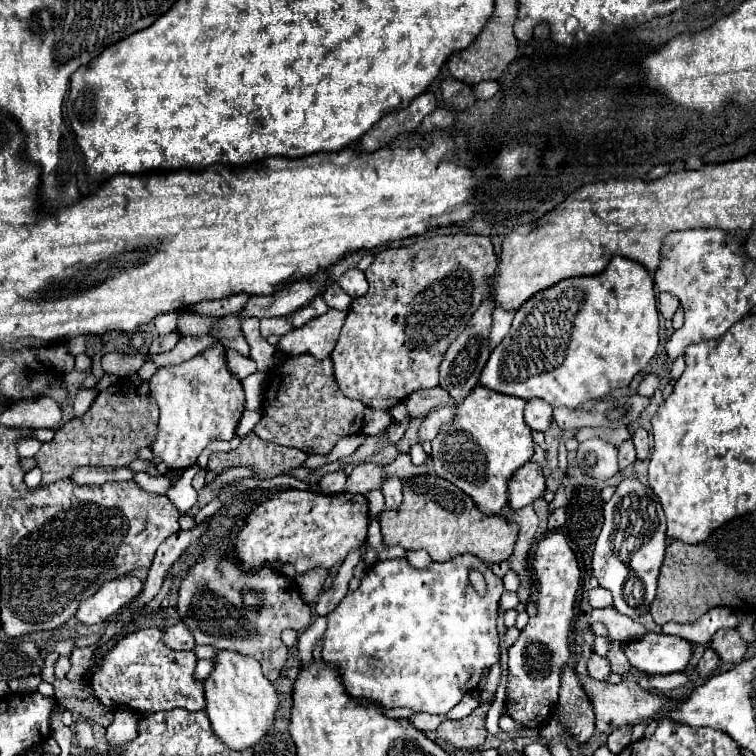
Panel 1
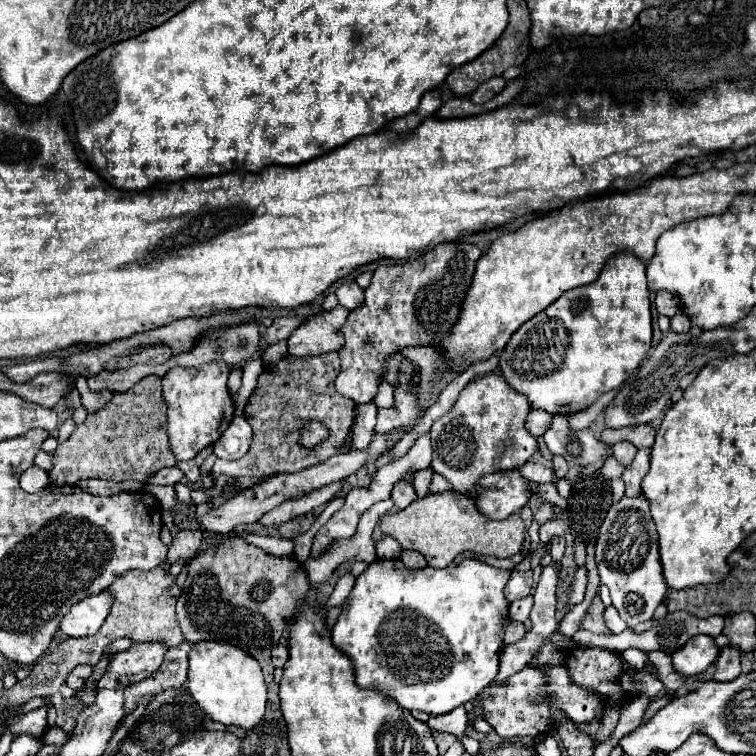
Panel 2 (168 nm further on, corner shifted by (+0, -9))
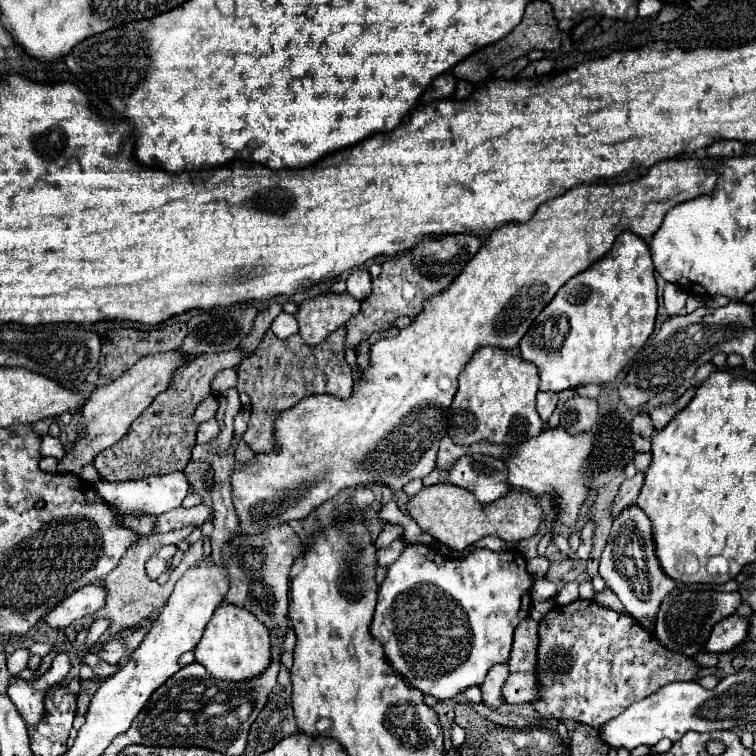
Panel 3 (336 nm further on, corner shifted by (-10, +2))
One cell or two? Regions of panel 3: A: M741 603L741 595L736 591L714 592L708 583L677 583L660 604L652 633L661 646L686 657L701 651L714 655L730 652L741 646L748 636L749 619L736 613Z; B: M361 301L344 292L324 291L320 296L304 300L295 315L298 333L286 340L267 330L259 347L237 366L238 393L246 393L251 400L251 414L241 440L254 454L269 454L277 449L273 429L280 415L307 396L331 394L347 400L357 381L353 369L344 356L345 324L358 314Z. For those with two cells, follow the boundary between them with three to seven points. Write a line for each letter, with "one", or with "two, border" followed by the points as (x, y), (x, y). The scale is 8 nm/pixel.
A: two, border (735, 613), (723, 617), (711, 628), (707, 640), (703, 644), (703, 650)
B: two, border (344, 326), (338, 327), (320, 343), (315, 345), (309, 345), (297, 334)

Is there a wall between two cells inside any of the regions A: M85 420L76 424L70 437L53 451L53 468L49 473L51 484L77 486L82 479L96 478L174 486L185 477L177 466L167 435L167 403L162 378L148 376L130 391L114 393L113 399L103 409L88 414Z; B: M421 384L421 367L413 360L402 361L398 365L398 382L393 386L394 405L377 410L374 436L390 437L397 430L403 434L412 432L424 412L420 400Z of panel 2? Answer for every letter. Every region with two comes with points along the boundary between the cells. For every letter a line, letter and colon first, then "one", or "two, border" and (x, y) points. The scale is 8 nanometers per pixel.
A: two, border (176, 466), (163, 467), (147, 483)
B: one

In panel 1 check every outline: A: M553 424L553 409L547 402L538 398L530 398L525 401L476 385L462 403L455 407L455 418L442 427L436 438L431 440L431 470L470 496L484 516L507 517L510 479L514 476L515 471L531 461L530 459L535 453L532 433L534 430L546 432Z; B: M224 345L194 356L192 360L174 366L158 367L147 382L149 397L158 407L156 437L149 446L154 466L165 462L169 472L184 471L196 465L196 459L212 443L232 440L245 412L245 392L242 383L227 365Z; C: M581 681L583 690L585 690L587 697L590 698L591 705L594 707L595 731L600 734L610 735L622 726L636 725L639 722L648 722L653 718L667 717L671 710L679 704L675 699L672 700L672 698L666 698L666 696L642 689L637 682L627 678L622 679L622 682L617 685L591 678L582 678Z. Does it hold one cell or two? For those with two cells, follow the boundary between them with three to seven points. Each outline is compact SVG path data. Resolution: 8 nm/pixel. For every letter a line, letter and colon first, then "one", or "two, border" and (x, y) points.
A: two, border (526, 401), (522, 417), (525, 423), (533, 430)
B: one
C: one

